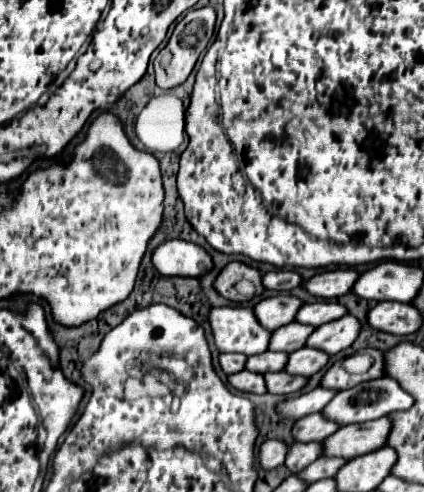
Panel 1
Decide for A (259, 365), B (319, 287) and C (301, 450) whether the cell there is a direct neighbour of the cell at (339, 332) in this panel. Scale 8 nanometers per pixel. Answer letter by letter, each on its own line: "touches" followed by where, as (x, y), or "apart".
A: apart
B: apart
C: apart

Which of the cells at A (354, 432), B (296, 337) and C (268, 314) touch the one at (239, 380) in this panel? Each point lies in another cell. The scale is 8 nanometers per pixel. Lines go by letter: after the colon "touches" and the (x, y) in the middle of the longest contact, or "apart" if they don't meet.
A: apart
B: apart
C: apart

